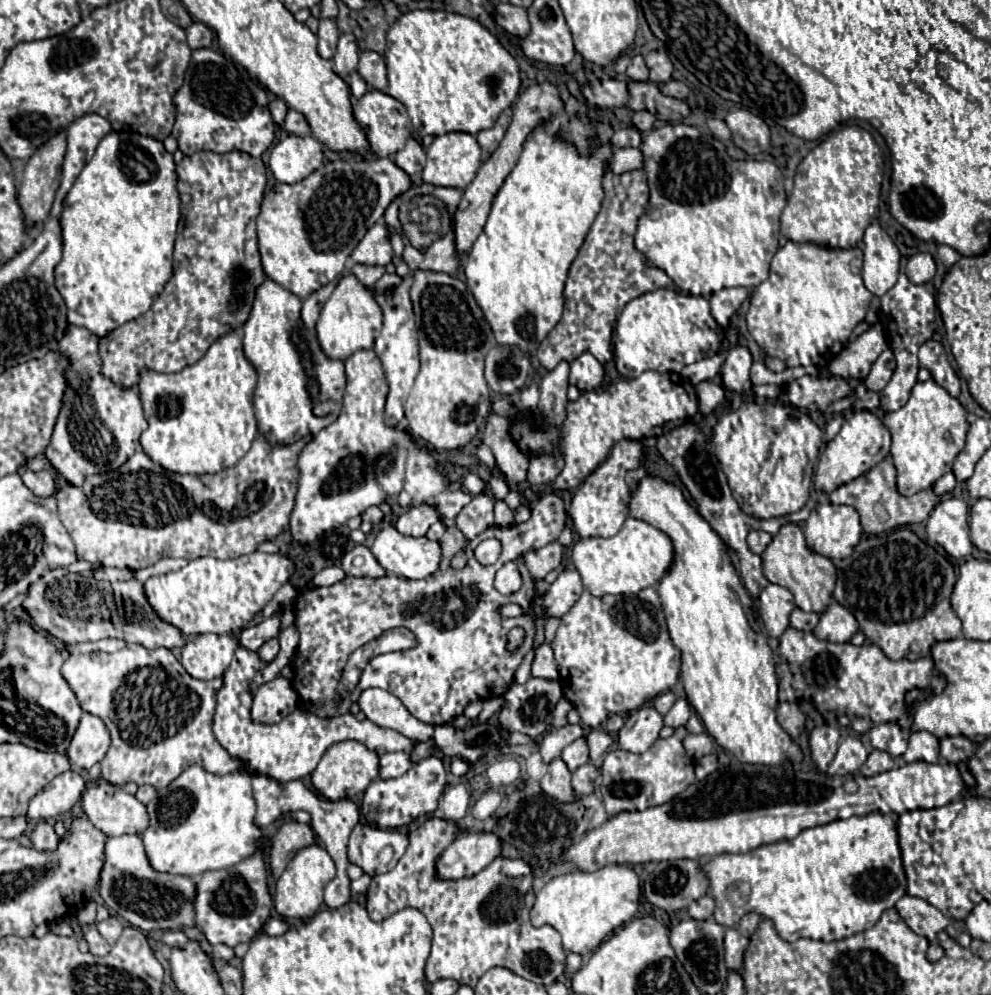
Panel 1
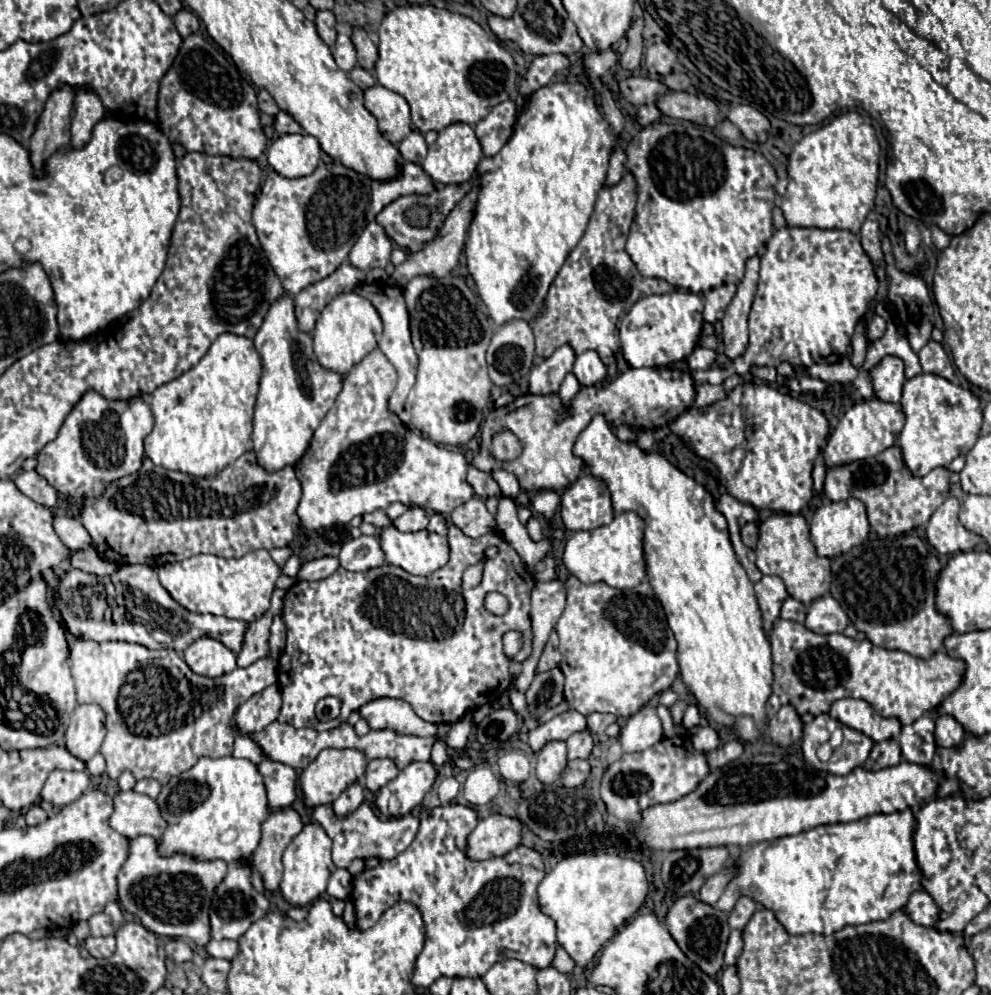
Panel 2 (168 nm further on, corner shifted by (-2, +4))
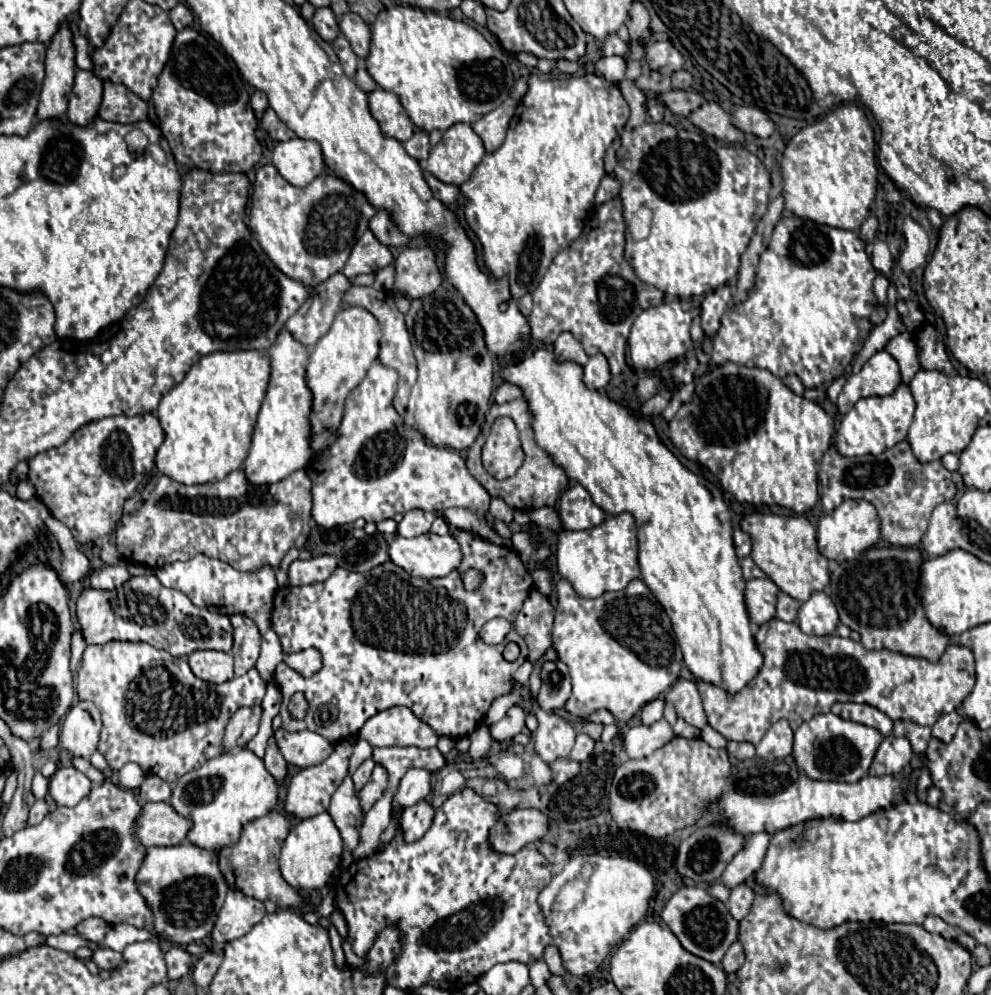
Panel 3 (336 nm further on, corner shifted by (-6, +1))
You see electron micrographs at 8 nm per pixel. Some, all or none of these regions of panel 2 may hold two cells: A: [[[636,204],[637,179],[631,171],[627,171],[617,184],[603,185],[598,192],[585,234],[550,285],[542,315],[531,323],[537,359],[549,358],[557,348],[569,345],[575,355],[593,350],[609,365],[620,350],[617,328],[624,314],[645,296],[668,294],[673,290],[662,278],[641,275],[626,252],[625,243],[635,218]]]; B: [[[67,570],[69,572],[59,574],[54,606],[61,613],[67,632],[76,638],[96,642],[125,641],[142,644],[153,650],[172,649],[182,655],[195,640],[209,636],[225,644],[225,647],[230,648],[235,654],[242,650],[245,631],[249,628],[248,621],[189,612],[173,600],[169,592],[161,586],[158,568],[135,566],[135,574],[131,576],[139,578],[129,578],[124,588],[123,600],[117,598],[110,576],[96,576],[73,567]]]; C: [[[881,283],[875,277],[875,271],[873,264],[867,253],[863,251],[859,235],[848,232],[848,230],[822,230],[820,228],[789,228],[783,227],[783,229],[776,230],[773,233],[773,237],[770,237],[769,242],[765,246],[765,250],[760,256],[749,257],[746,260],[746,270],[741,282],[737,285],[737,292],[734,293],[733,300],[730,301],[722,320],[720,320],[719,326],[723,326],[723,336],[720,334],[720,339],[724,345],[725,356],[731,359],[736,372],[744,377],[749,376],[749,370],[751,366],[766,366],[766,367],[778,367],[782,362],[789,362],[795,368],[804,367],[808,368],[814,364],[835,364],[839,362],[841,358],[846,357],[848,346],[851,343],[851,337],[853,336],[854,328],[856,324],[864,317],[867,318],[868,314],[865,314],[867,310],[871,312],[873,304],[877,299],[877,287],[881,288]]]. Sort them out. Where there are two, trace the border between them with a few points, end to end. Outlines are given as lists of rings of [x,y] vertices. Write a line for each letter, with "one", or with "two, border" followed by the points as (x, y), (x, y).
A: one
B: one
C: two, border (760, 256), (757, 287), (747, 320), (748, 343), (744, 352), (734, 361)

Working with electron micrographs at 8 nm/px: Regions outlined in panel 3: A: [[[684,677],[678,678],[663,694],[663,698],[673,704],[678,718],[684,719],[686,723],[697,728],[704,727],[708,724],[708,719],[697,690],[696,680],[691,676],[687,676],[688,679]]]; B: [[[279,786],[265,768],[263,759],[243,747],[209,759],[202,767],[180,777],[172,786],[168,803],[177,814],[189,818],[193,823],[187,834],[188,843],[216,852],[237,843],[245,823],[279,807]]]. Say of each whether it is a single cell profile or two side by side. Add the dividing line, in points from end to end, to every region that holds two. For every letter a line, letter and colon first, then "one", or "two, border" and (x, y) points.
A: one
B: one

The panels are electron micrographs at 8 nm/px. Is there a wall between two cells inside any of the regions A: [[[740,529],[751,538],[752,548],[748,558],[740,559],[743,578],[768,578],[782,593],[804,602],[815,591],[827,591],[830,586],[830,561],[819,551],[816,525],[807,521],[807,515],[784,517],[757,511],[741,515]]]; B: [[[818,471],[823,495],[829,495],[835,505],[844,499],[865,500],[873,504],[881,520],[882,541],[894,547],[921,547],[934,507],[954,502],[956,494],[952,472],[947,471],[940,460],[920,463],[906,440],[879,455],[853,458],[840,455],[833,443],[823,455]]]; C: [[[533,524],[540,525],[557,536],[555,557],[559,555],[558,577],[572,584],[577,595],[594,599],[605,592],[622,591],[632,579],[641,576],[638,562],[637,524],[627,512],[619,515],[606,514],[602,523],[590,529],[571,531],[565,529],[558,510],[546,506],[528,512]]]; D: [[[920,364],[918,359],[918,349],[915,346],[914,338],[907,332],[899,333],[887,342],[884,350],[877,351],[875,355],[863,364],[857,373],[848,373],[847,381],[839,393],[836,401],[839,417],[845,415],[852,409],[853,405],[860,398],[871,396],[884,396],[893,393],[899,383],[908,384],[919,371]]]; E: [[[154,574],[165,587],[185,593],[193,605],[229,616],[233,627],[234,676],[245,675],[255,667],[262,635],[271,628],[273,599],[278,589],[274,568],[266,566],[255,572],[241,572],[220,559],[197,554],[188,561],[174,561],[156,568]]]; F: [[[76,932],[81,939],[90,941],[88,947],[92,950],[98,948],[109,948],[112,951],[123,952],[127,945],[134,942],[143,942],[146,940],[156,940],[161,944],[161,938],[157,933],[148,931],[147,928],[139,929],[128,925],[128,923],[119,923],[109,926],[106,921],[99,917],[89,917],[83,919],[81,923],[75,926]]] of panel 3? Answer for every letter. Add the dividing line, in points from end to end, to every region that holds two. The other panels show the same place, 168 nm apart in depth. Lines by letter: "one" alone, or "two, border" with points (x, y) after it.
A: two, border (749, 557), (757, 566), (767, 576)
B: one
C: one
D: two, border (884, 349), (896, 362), (902, 381)
E: two, border (229, 616), (234, 613), (244, 613), (258, 628), (261, 636)
F: two, border (110, 926), (100, 941), (90, 942)

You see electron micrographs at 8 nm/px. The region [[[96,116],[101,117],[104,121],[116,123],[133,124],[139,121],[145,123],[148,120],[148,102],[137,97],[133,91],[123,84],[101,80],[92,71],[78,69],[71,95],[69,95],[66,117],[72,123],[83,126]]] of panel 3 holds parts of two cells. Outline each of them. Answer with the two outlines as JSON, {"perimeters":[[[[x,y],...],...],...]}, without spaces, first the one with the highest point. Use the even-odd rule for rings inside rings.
{"perimeters":[[[[76,71],[66,114],[69,121],[83,126],[98,116],[103,97],[103,83],[104,80],[99,79],[92,71]]],[[[104,80],[103,97],[99,106],[98,117],[104,121],[123,124],[148,120],[148,102],[143,101],[123,84]]]]}

